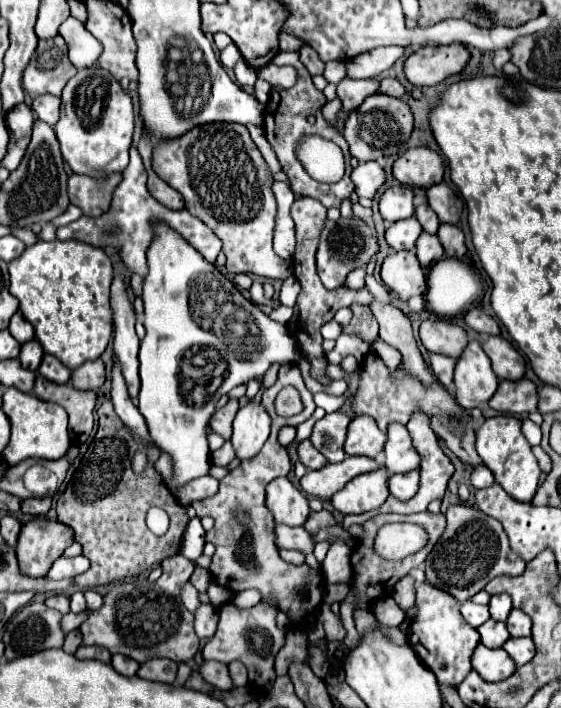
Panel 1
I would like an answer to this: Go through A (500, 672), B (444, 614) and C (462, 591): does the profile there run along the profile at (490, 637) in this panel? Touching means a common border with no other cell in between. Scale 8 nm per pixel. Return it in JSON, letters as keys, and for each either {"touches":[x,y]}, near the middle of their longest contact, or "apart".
{"A":{"touches":[490,647]},"B":{"touches":[479,635]},"C":"apart"}

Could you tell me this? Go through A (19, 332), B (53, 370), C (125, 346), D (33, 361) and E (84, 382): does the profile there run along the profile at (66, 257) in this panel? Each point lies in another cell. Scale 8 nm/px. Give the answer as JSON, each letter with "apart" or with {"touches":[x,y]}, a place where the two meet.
{"A":{"touches":[29,322]},"B":{"touches":[58,360]},"C":{"touches":[111,306]},"D":{"touches":[40,344]},"E":{"touches":[83,363]}}

